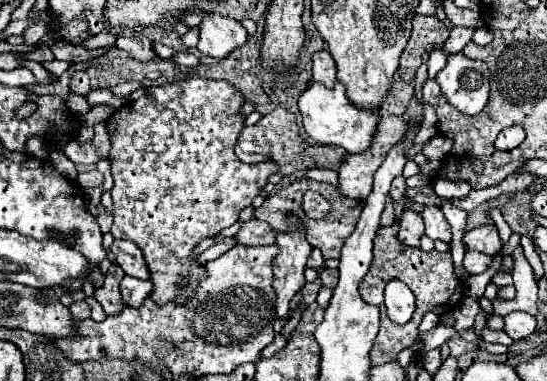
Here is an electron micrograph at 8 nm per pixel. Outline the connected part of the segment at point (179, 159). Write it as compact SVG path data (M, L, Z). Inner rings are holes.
M187 78L175 84L149 86L147 92L115 110L105 128L111 138L109 162L113 174L113 226L111 234L115 238L127 238L135 242L149 266L153 294L151 298L157 304L175 300L185 304L197 290L199 280L205 276L203 266L197 262L197 256L191 248L207 238L219 234L223 228L239 220L239 212L245 206L251 206L253 198L259 196L267 184L267 176L277 172L277 164L243 164L233 148L239 132L243 130L245 116L239 114L243 96L223 80L207 78Z

